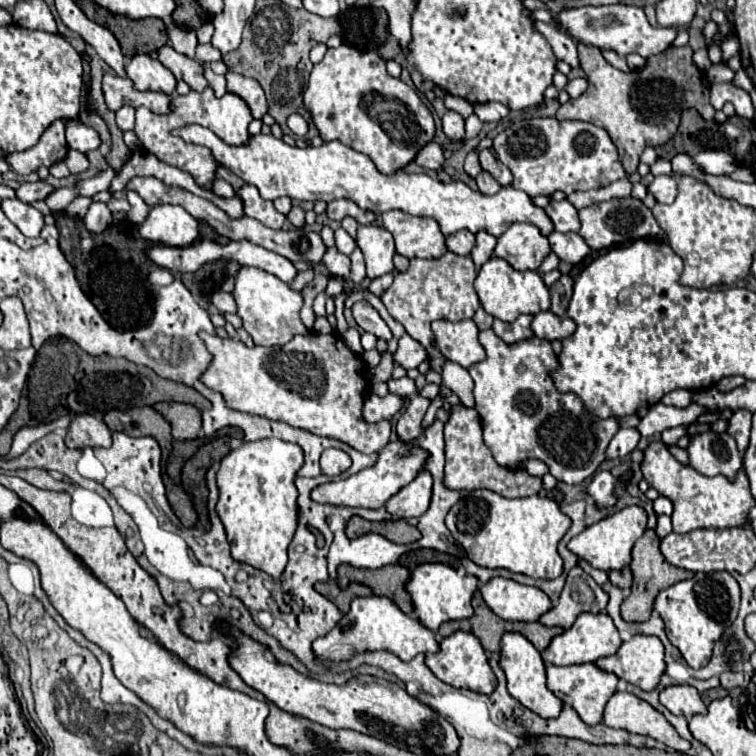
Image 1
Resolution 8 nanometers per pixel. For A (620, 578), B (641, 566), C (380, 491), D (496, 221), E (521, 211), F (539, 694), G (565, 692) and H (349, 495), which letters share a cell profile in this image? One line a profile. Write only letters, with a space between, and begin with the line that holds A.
A
B
C H
D E
F
G

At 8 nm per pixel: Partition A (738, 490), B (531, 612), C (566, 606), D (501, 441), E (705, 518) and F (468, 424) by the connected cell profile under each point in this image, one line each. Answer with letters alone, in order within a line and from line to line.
A E
B
C
D
F

